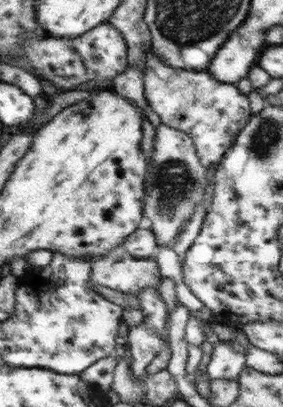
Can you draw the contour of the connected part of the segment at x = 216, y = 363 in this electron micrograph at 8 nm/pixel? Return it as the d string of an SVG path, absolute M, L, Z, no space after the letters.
M222 341L217 344L208 372L210 379L237 379L247 366L247 354L238 352L237 342Z

